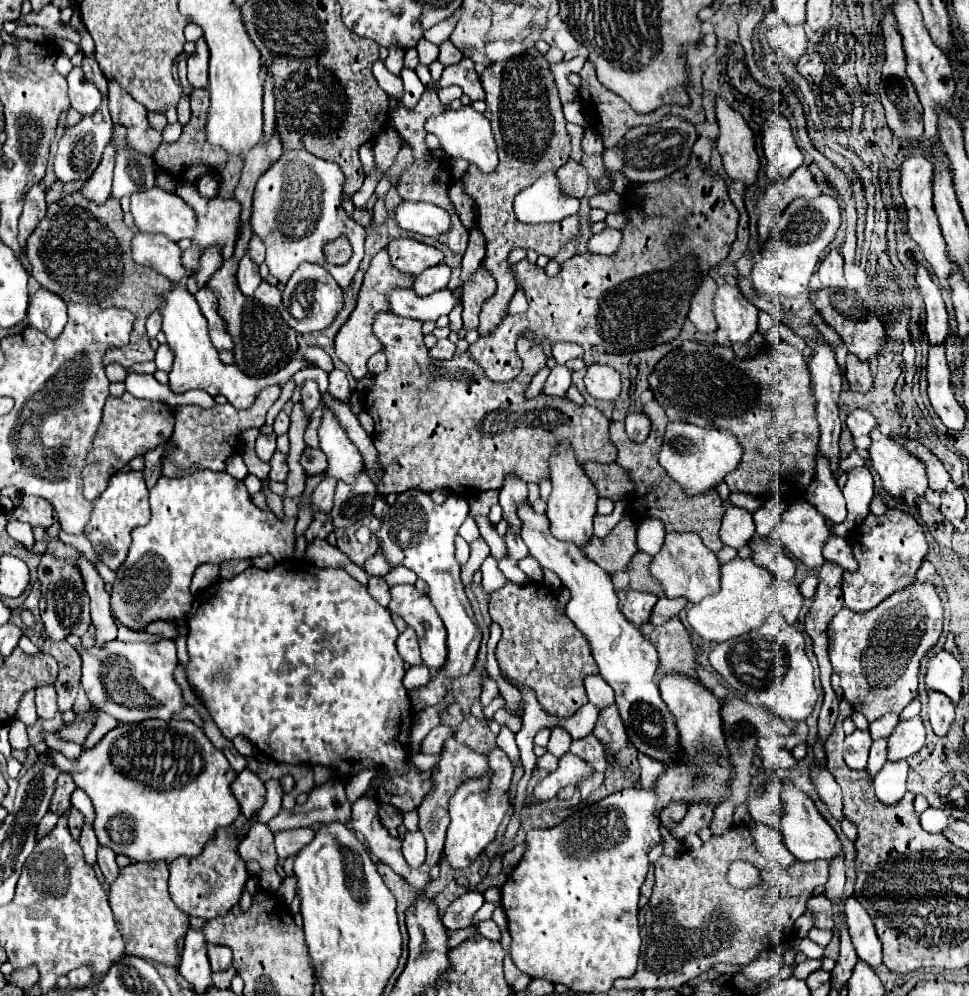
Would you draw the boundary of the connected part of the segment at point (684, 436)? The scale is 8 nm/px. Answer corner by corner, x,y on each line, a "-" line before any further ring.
669,423
659,451
661,467
673,475
673,479
679,481
689,495
717,487
717,483
739,465
739,459
741,447
731,433
721,429
703,429
691,423

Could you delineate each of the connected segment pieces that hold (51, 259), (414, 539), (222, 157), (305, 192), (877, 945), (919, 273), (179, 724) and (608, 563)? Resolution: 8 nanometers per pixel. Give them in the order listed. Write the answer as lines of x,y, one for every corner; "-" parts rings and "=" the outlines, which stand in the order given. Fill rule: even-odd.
77,191
63,197
59,203
51,203
45,219
27,239
27,257
33,267
33,277
47,291
57,293
63,301
87,301
99,303
101,307
123,307
135,315
131,333
135,339
135,353
109,353
109,361
105,361
105,365
117,361
131,367
155,357
145,333
145,321
157,309
157,295
169,287
167,277
151,271
151,267
137,265
131,259
131,235
133,231
125,227
123,211
117,199
109,197
105,205
95,205
=
407,489
397,495
395,503
385,511
381,529
377,531
379,547
387,555
389,563
393,567
405,565
417,573
419,579
423,579
429,585
429,597
441,615
445,627
447,627
447,661
437,671
433,679
429,679
427,685
415,687
409,691
412,709
419,712
421,705
433,706
441,703
447,695
447,681
453,681
459,675
467,675
473,667
473,661
477,657
477,649
481,643
481,631
475,623
473,609
469,605
469,599
463,591
463,583
459,579
459,563
455,561
455,545
453,539
457,535
457,529
465,521
469,513
469,505
463,497
447,497
445,503
437,505
431,495
423,489
=
191,89
191,119
183,129
183,135
175,143
161,143
159,149
155,151
155,163
169,173
175,181
187,181
187,183
197,183
203,175
207,173
217,173
219,169
225,167
227,155
221,149
213,149
205,143
205,115
209,107
209,91
207,89
=
289,151
283,153
281,159
259,177
253,209
251,209
251,229
267,247
267,267
271,275
287,283
299,263
309,261
325,267
341,289
349,289
353,277
363,259
363,241
365,229
355,223
345,209
341,207
341,189
345,177
337,163
319,159
307,151
-
339,235
347,235
353,247
353,257
345,265
329,265
323,255
325,243
337,239
=
855,897
845,899
845,917
851,941
855,945
855,951
859,959
867,961
871,967
881,965
881,941
875,933
873,921
867,915
867,911
861,907
861,903
=
913,261
913,265
915,265
915,279
917,279
919,291
921,291
923,301
925,301
925,309
927,309
925,331
927,331
929,343
941,343
947,337
947,311
945,311
941,291
933,283
931,273
927,271
925,265
921,265
917,261
=
147,719
137,725
117,725
111,729
93,749
83,751
77,761
65,759
59,751
53,751
53,763
73,775
75,783
83,787
93,801
95,807
95,833
99,839
99,845
109,847
115,853
123,853
131,857
133,861
165,861
171,863
179,855
185,857
197,857
203,851
203,845
213,837
217,827
227,827
235,821
239,815
239,803
233,797
229,785
237,777
235,769
227,763
227,757
211,745
211,741
205,737
205,733
193,725
191,721
169,721
169,731
181,735
185,741
193,741
197,745
197,771
191,769
185,755
179,755
173,763
173,771
161,769
161,763
155,761
155,743
161,741
161,725
165,725
161,719
-
179,763
187,763
183,771
177,767
=
623,517
619,525
605,539
593,537
591,545
583,547
583,551
591,561
595,561
607,573
621,571
637,553
635,529
637,529
637,523
631,517

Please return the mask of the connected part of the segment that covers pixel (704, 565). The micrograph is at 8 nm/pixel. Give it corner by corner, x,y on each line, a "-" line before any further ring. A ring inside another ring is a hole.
667,533
661,551
653,555
649,563
649,575
659,583
665,597
685,597
691,603
699,603
703,597
717,593
721,587
721,563
695,533

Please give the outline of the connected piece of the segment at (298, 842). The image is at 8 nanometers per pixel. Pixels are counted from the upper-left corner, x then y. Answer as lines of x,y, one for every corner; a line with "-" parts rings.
287,829
275,833
275,849
279,859
293,857
311,839
313,839
313,829

